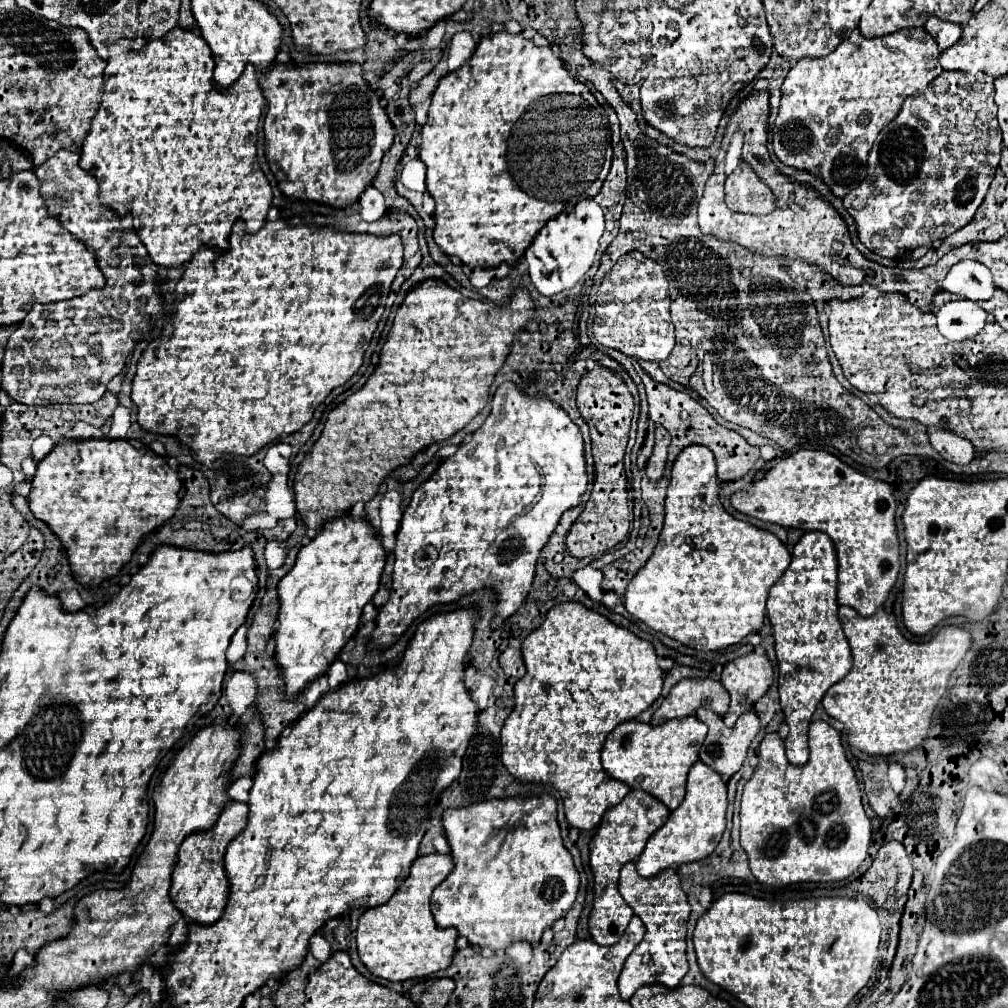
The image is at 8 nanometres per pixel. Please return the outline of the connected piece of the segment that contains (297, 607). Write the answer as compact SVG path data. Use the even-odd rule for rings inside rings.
M348 512L342 514L340 518L328 520L328 524L322 526L320 534L312 538L310 544L300 548L294 568L278 584L280 612L276 624L276 662L280 664L286 680L284 686L286 698L296 696L314 678L324 674L326 668L336 660L342 646L354 636L354 632L358 630L362 608L372 600L372 596L378 590L384 562L386 552L382 542L378 540L374 526L364 518L360 520L352 518Z

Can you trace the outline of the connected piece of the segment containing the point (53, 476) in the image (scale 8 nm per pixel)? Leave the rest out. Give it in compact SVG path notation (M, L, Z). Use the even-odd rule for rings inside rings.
M66 440L38 462L28 506L34 518L42 520L56 532L78 584L98 588L104 580L116 576L126 562L130 562L136 546L148 532L160 528L166 520L170 520L170 516L174 516L180 502L180 488L182 482L176 472L170 470L166 458L148 448L138 450L126 440ZM110 528L116 528L116 532L110 534Z

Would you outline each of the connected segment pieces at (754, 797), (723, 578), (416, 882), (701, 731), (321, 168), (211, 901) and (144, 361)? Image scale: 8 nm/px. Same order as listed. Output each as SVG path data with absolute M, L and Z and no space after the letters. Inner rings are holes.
M818 720L812 722L808 730L808 746L809 746L809 760L804 766L792 766L784 754L784 740L774 732L774 734L766 734L766 738L760 742L758 746L758 766L752 774L752 778L748 780L748 784L744 786L742 792L742 810L740 810L740 844L748 854L750 860L750 870L752 874L758 878L758 882L774 886L774 888L782 888L788 884L796 884L796 882L838 882L848 878L850 874L854 874L858 870L858 866L864 862L864 858L868 856L868 844L870 844L870 830L868 830L868 816L862 808L862 796L860 796L860 788L858 788L858 780L854 774L854 768L850 766L846 752L842 748L840 742L840 734L826 722Z
M704 446L684 448L674 460L660 542L650 560L630 580L624 594L624 606L632 616L696 650L722 650L738 644L744 636L758 632L764 624L768 592L790 566L786 546L774 534L732 518L722 508L718 490L720 482L716 478L714 454Z
M428 854L414 860L410 876L402 882L398 892L382 906L370 908L362 914L356 928L358 956L364 966L378 978L402 982L410 978L430 976L450 966L456 950L456 930L438 930L432 910L432 890L450 874L454 862L450 854Z
M696 716L670 720L660 726L642 724L636 720L616 726L602 748L602 766L614 780L640 788L656 796L668 810L676 810L684 800L686 776L692 764L698 760L698 750L706 738L706 724Z
M276 62L262 74L262 78L262 92L268 100L268 112L264 118L266 158L282 194L332 208L354 204L366 186L372 184L382 156L390 150L394 140L394 128L374 90L362 78L362 68L358 64L306 64L288 68Z
M228 802L218 822L210 830L194 832L182 842L178 852L178 864L172 874L170 898L186 918L198 924L214 924L222 916L230 886L224 872L224 852L226 846L246 828L246 822L248 822L248 804Z
M236 222L234 224L234 228L232 228L232 236L230 236L230 248L228 250L220 250L220 252L216 252L216 250L210 250L210 248L200 248L194 256L192 256L192 260L188 262L188 266L186 266L186 270L184 270L184 276L180 278L180 282L176 284L176 298L174 298L174 312L170 314L166 314L164 316L164 322L162 322L162 330L160 330L160 336L153 339L147 348L142 353L138 361L138 370L136 370L136 376L134 376L134 380L132 380L132 402L136 404L136 408L138 408L138 424L140 424L140 428L142 430L146 430L146 432L154 432L154 434L164 434L164 436L174 436L182 446L188 446L190 448L190 452L192 452L192 456L198 460L198 462L202 462L202 464L208 464L208 462L214 462L214 460L218 460L222 454L234 454L234 456L252 456L252 454L256 454L260 448L264 448L266 444L270 444L270 442L274 442L276 438L280 438L280 436L288 436L288 434L294 434L294 432L298 432L304 424L308 424L310 422L310 418L312 418L312 414L314 414L314 410L324 402L324 398L336 388L336 386L342 386L342 384L346 384L356 372L358 372L358 368L362 366L362 362L364 362L364 352L368 350L368 344L370 344L370 340L372 340L372 336L374 336L374 332L376 332L376 328L378 328L378 322L380 322L380 318L382 318L382 312L384 312L384 306L386 306L386 298L388 298L388 292L390 292L390 286L392 286L392 282L394 282L394 276L396 276L396 272L398 272L398 268L402 266L402 240L400 240L400 236L368 236L368 234L342 234L342 232L336 232L336 230L332 230L332 228L320 228L320 230L316 230L316 232L312 232L308 226L292 226L292 228L282 228L282 230L278 230L278 224L266 224L260 232L256 232L256 234L246 234L244 232L244 222Z

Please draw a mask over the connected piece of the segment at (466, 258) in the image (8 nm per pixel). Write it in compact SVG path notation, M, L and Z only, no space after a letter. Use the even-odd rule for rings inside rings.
M506 30L498 34L484 36L472 54L472 58L456 72L450 72L444 76L432 94L432 104L428 110L428 122L422 128L422 144L418 158L426 166L426 190L436 202L434 218L436 218L436 228L434 228L434 242L440 246L440 250L448 256L458 256L462 264L472 266L472 268L496 268L502 262L506 264L516 264L518 258L524 256L526 248L532 244L534 236L540 232L540 228L558 216L566 206L576 206L580 200L594 198L610 170L612 162L612 142L610 142L610 124L606 118L604 108L596 102L592 92L588 90L586 84L578 82L572 78L562 60L546 46L546 48L536 48L532 40L524 40L522 34L510 34Z

